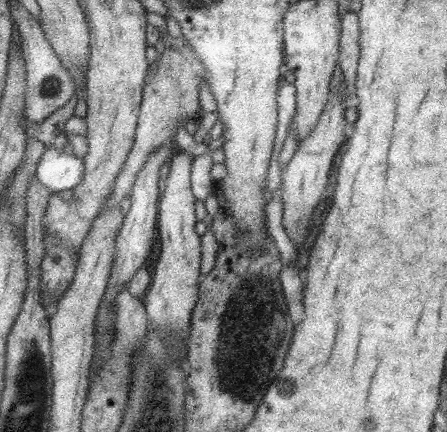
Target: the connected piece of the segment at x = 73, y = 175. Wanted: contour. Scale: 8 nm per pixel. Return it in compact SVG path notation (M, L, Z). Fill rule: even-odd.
M51 149L38 159L35 175L38 181L51 193L74 189L84 177L84 161L74 154L64 153L63 149Z

